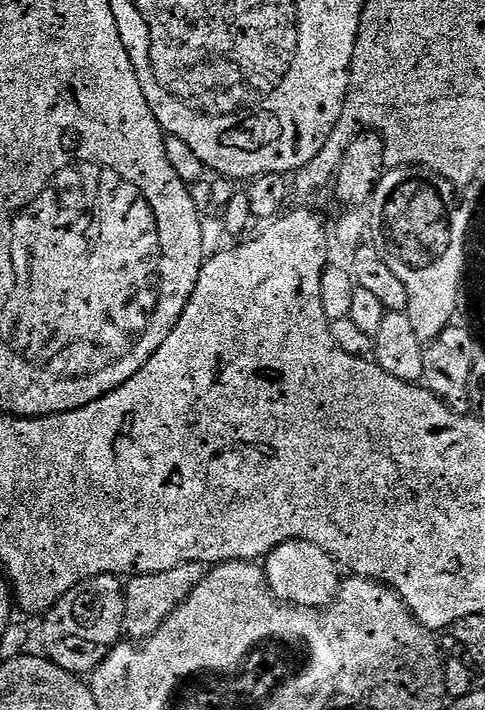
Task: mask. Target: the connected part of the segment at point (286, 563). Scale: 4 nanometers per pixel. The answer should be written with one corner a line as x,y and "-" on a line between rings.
290,540
273,548
263,557
264,578
268,582
277,600
294,604
298,608
326,608
333,600
342,583
341,565
322,546
314,546
314,542

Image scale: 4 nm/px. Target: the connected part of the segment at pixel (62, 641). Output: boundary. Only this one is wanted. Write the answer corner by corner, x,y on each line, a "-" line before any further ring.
92,576
81,584
75,584
49,612
43,613
43,655
62,670
91,674
108,656
110,649
121,643
124,632
124,590
125,585
118,576

